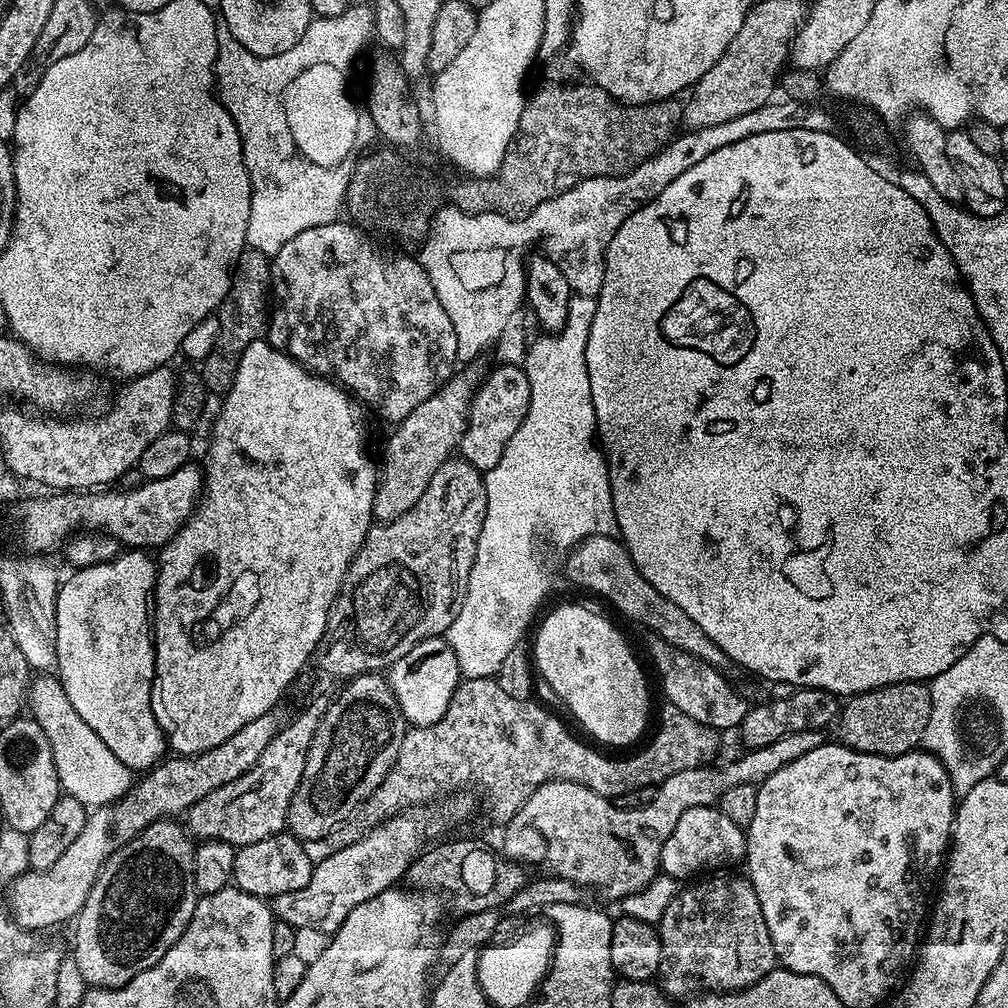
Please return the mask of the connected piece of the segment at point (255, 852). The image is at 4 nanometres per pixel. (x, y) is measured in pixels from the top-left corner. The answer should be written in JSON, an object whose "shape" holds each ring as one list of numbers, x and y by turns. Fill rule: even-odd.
{"shape":[[283,830,276,836,236,848,232,884,251,896,271,898,278,894,290,894,294,890,302,890,302,886,310,882,313,867,312,860,306,858,304,841]]}

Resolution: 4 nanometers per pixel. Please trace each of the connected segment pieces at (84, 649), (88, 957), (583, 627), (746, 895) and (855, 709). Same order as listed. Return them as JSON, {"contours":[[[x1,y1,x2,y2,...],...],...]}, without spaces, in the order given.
{"contours":[[[124,550,120,555,115,556,110,562,102,562,75,569,69,580,65,579,56,590,56,666,60,685,66,690,66,698,70,698,70,703,74,710,78,710,78,715,82,717,82,722,110,746,110,751,118,762,122,762,126,767,133,770,148,770,160,763,166,752,166,737,161,721,154,714,152,709,152,698,154,695,154,681,156,679,156,650,154,647,154,632,150,627,150,597,156,587,157,561,152,560,147,551,144,550]],[[179,819,155,820,146,830,142,830,126,846,110,854,102,866,90,894,80,913,74,917,76,941,70,948,70,955,78,962,80,973,88,986,94,988,121,988,138,974,150,970,164,957,166,950,178,942,186,930,196,909,198,893,194,886,193,837]],[[584,604,558,605,536,632,534,668,539,679,541,676,552,687,553,694,572,711,573,718,593,736,593,741,601,740,596,741,601,745,632,744,643,734,648,724,648,684,644,672,623,634,594,609]],[[712,874,681,887,660,919,662,962,658,986,665,996,677,1002,706,992,742,992,777,967,776,951,770,942,770,930,766,918,762,918,762,906,758,894,754,894,754,886,743,875,724,875,728,874]],[[907,680,897,684,887,684,869,692,857,692,855,696,843,701,838,717,840,728,839,743,866,754,879,756,901,756,907,752,917,751,921,747,926,730,926,722,930,722,930,687,918,680]]]}

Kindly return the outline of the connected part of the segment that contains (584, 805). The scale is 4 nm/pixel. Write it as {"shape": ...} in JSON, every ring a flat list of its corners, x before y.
{"shape":[[798,730,794,734,785,734,770,746,745,751,743,753,745,756,738,757,733,764,724,764,721,768,708,768,709,766,687,768,678,774,670,774,670,778,663,780,656,788,652,801,639,808,617,806,609,797,599,796,594,790,569,780,551,780,538,786,538,790,534,790,534,794,526,798,518,814,514,814,514,818,503,829,505,848,503,851,513,861,523,862,528,866,537,864,538,867,545,868,543,870,545,873,560,876,585,889,600,888,601,894,606,899,619,902,630,894,641,892,647,884,651,884,656,879,660,872,662,846,666,846,666,838,670,838,670,830,678,826,678,818,682,818,686,810,703,804,715,805,721,794,730,790,730,786,739,784,759,786,763,780,770,778,770,774,782,770,782,766,790,766,790,762,798,762,802,754,810,754,810,750,826,743,824,735,825,733,820,730]]}

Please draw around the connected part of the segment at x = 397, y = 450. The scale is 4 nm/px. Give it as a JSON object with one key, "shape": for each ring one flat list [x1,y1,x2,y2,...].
{"shape":[[457,371,426,402,414,406,406,418,395,425,392,437,384,444,384,457,378,460,376,497,372,507,377,521,387,522,402,518,430,486,438,468,459,449,460,439,468,425,468,411,472,395,478,387,478,376,472,372]]}

